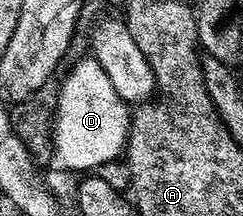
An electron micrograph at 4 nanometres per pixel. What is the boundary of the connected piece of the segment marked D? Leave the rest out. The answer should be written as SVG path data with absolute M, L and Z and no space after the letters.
M94 58L78 59L73 65L74 68L60 81L57 111L52 122L53 151L56 163L62 169L85 174L116 161L124 153L131 112Z

